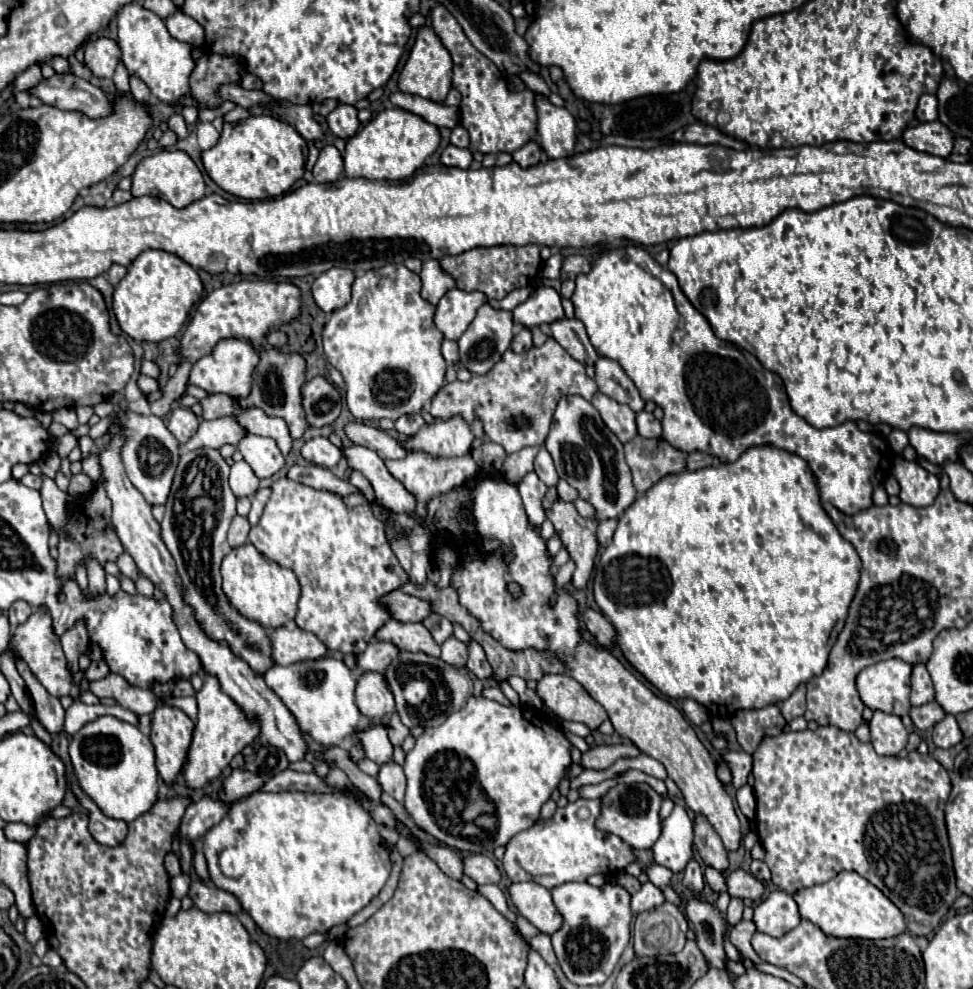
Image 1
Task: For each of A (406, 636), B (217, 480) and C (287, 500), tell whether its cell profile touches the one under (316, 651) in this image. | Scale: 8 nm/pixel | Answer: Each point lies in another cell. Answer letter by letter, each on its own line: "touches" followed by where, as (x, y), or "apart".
A: apart
B: touches (270, 647)
C: touches (312, 633)

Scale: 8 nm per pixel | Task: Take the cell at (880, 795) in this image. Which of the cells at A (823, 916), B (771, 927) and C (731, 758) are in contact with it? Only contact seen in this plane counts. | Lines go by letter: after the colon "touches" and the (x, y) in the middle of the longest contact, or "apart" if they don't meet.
A: touches (869, 882)
B: touches (785, 891)
C: touches (752, 762)

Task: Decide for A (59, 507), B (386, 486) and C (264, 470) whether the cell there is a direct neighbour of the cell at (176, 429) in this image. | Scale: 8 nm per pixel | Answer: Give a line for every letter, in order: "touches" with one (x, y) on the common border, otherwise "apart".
A: apart
B: apart
C: apart

